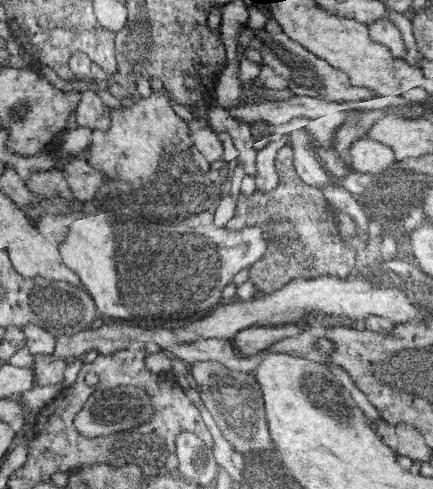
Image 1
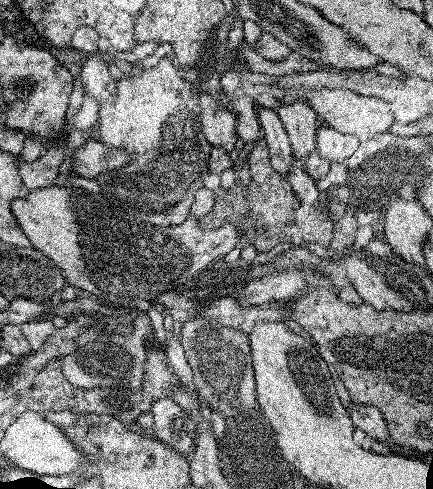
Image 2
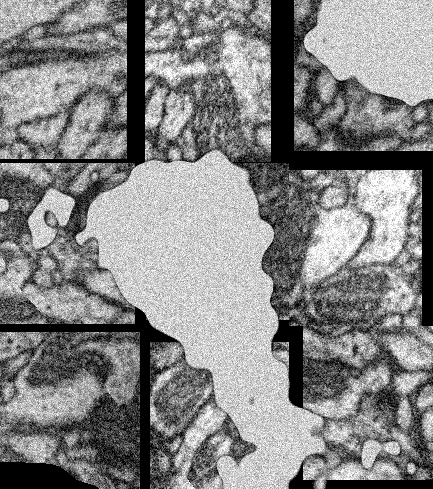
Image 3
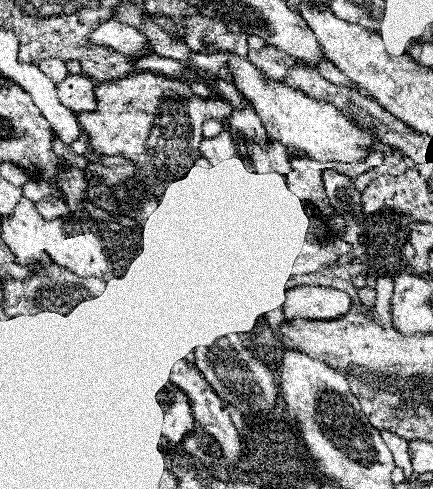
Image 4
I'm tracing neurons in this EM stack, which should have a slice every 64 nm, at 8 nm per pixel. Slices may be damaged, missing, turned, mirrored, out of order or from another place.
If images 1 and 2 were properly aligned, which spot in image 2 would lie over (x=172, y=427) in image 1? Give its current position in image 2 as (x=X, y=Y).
(x=150, y=393)

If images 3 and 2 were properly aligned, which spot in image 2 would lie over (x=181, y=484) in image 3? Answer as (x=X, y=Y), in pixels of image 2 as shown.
(x=181, y=466)

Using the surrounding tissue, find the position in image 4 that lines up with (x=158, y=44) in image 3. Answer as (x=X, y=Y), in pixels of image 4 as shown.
(x=245, y=80)

